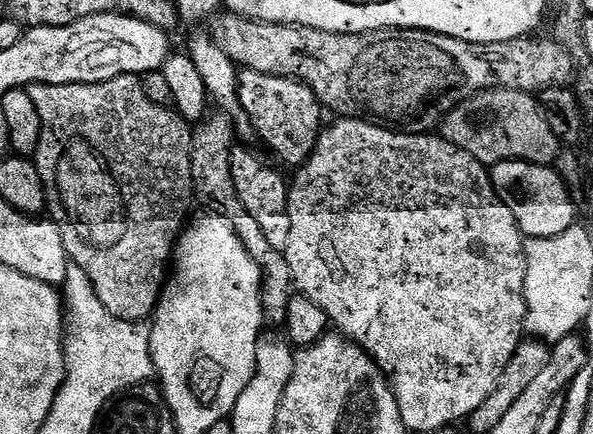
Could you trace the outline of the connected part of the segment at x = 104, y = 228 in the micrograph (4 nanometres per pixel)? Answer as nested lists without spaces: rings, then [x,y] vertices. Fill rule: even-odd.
[[[125,74],[119,78],[104,80],[96,84],[84,84],[83,82],[71,86],[36,84],[29,87],[29,92],[32,96],[32,104],[36,104],[36,112],[40,112],[42,121],[40,144],[32,155],[32,161],[38,167],[40,180],[44,184],[49,221],[54,222],[56,228],[60,230],[60,240],[64,240],[67,258],[86,273],[100,304],[104,304],[104,308],[108,308],[112,316],[129,322],[146,322],[157,308],[158,299],[162,297],[162,288],[166,285],[168,277],[168,267],[174,257],[174,244],[191,213],[189,212],[190,205],[193,207],[196,202],[192,184],[192,156],[190,155],[191,123],[185,122],[173,109],[165,110],[152,104],[152,100],[144,96],[141,77],[133,74]]]

